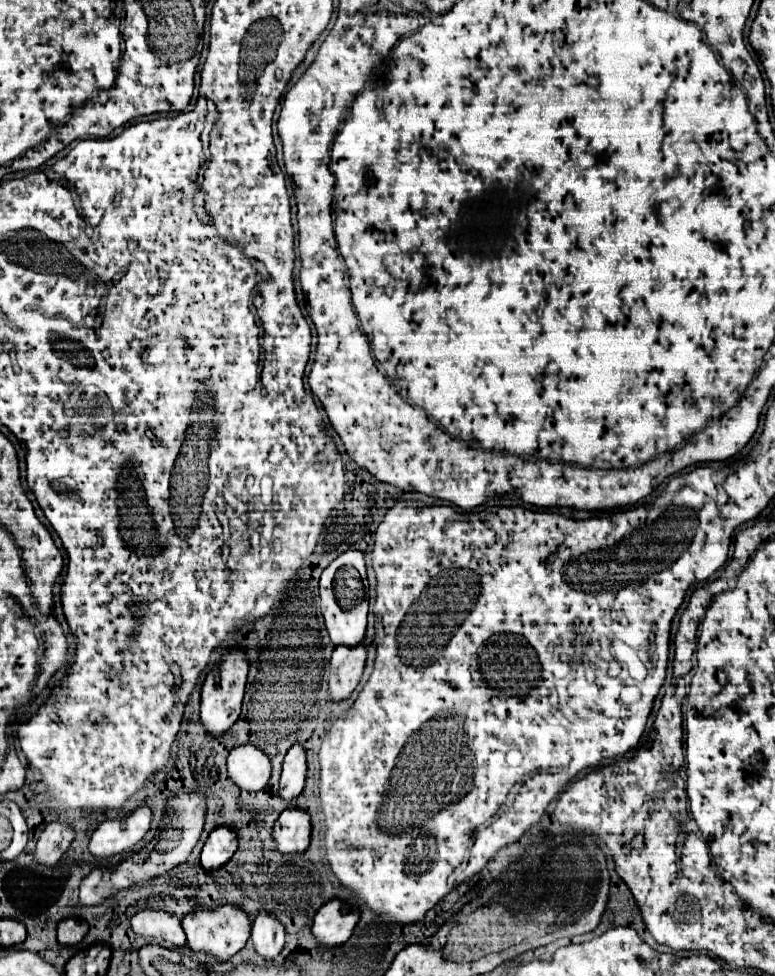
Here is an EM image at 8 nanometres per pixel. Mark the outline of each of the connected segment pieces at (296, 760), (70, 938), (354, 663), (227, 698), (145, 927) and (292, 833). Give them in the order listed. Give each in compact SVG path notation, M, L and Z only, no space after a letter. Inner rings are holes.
M295 744L289 748L285 760L283 760L283 770L281 770L281 780L279 780L279 798L285 802L293 802L305 784L305 750L303 746Z
M65 920L57 928L57 940L63 946L75 946L85 938L87 930L89 930L89 926L85 920Z
M363 644L359 648L335 648L329 662L329 694L333 702L347 700L357 688L363 668L365 668L367 650Z
M233 652L233 654L223 656L221 664L207 674L203 682L203 692L201 692L201 724L213 738L223 736L237 722L241 714L241 700L245 692L247 670L249 670L247 658L243 654Z
M141 910L131 918L131 930L137 936L155 940L155 942L169 942L177 948L183 948L185 936L181 928L181 920L161 910Z
M297 808L283 810L275 820L271 836L279 854L303 854L311 838L309 814Z

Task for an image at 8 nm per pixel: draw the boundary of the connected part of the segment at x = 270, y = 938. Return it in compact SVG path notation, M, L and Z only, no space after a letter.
M259 914L251 928L251 942L263 960L275 960L285 946L285 928L271 914Z

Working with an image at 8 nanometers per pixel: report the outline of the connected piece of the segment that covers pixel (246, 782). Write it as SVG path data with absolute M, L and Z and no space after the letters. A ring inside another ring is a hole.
M251 744L237 746L227 758L227 772L241 790L259 792L269 782L271 760L263 754L263 750Z

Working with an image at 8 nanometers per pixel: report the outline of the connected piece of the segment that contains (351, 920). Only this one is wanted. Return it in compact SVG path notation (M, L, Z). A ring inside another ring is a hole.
M331 900L325 904L313 920L313 936L323 948L337 948L345 944L359 920L359 912L343 904L341 900Z

